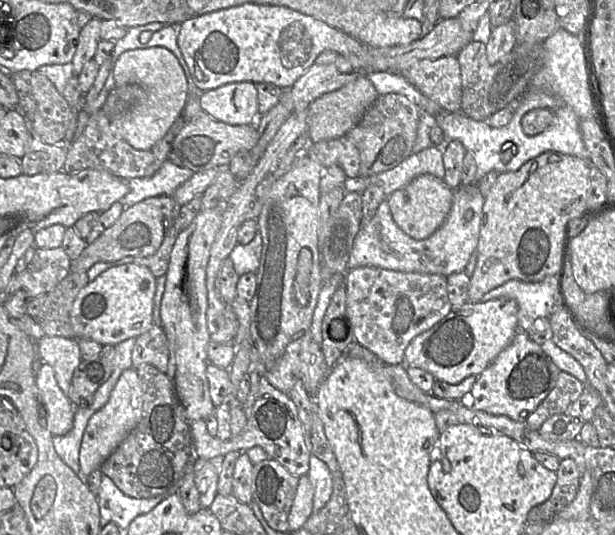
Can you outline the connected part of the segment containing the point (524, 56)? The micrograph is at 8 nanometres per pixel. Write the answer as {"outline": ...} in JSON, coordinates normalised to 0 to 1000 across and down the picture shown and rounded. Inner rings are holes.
{"outline":[[[766,77],[743,103],[750,138],[750,209],[774,226],[792,226],[808,207],[836,196],[859,168],[865,146],[883,127],[889,93],[885,79],[846,80],[807,120],[792,110],[790,84]]]}

